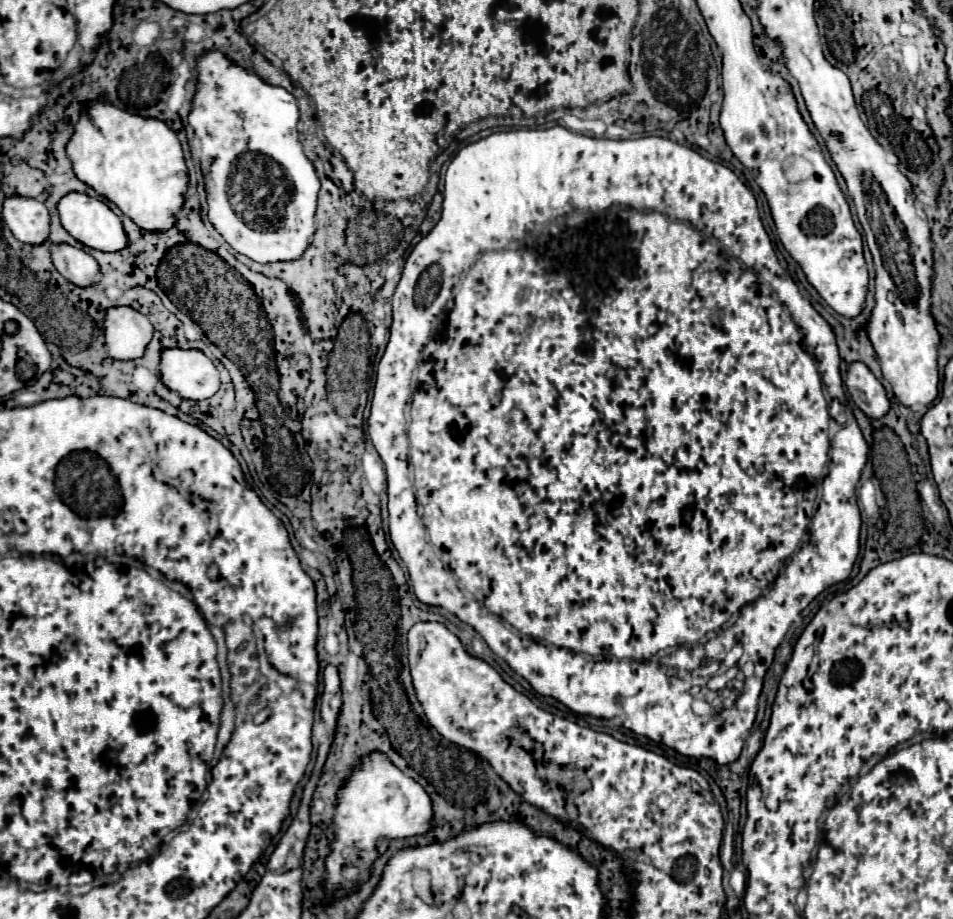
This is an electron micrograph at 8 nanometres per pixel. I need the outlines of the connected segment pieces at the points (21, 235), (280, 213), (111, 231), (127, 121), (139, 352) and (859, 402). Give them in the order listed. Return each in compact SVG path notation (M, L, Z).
M6 198L2 216L10 232L24 244L42 246L50 238L50 212L38 200Z
M222 52L202 54L198 72L198 90L188 122L202 142L200 162L208 194L210 222L236 252L254 262L270 264L302 258L316 232L314 216L320 180L298 138L296 98L288 90L270 86L244 68L234 66Z
M66 194L66 198L62 198L58 202L58 212L60 212L64 230L74 240L78 240L80 244L84 244L88 248L94 248L100 252L120 252L130 244L122 222L114 220L114 212L100 200L94 200L86 194Z
M96 102L90 106L88 114L82 116L74 126L74 136L70 138L66 150L72 160L74 174L98 194L114 202L136 226L146 232L168 232L176 226L178 212L186 202L184 194L188 192L190 178L182 146L176 134L164 122L158 122L154 118L140 118L126 110L118 110L116 106Z
M110 308L106 312L104 336L112 360L136 360L144 356L154 336L154 326L144 314L132 308Z
M854 362L848 366L846 388L848 388L854 404L868 418L876 420L876 418L882 418L888 414L890 400L886 396L886 390L862 362Z

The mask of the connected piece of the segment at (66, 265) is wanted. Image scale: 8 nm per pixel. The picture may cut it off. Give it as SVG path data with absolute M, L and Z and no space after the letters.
M58 246L58 250L52 252L52 262L56 270L74 286L88 288L100 280L100 266L98 262L86 254L82 248L74 246Z

